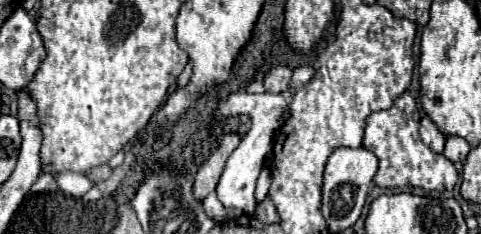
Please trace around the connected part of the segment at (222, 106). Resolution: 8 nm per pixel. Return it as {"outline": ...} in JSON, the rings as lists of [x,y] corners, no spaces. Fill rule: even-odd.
{"outline":[[[310,64],[298,66],[298,68],[294,68],[290,88],[284,90],[284,94],[268,94],[268,92],[264,92],[264,94],[246,94],[246,92],[236,92],[236,94],[230,94],[219,104],[218,110],[225,118],[233,114],[248,114],[250,120],[252,120],[252,128],[242,138],[240,146],[228,158],[226,168],[224,168],[222,178],[218,182],[218,188],[216,188],[218,200],[224,206],[238,206],[244,214],[254,214],[254,210],[258,206],[258,202],[254,198],[254,188],[256,188],[256,180],[258,180],[258,174],[260,174],[262,164],[264,164],[264,156],[272,150],[272,144],[274,144],[274,138],[276,138],[274,132],[278,132],[278,128],[280,128],[280,118],[288,110],[288,102],[292,102],[292,94],[296,94],[296,90],[300,86],[308,84],[314,78],[314,74],[316,74],[314,66],[310,66]]]}

